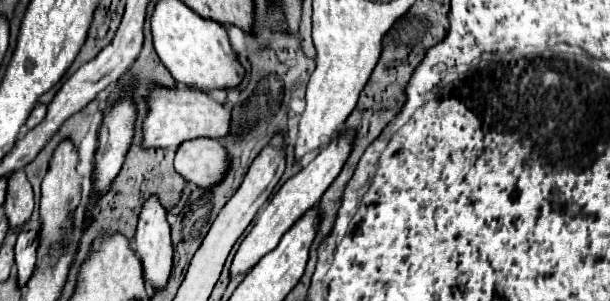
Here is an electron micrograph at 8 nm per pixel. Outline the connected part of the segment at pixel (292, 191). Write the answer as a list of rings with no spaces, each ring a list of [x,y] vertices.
[[[344,133],[340,135],[338,139],[334,139],[326,149],[320,151],[320,155],[310,163],[306,165],[302,171],[298,171],[294,177],[290,177],[276,193],[274,197],[270,199],[268,207],[260,213],[260,217],[256,219],[252,231],[244,237],[244,241],[240,243],[240,249],[236,251],[234,255],[234,261],[230,265],[230,277],[236,277],[240,273],[248,273],[266,253],[270,253],[278,241],[282,239],[282,235],[310,209],[314,207],[322,193],[330,187],[330,183],[338,177],[348,153],[350,153],[350,145],[352,145],[352,135],[350,133]]]

